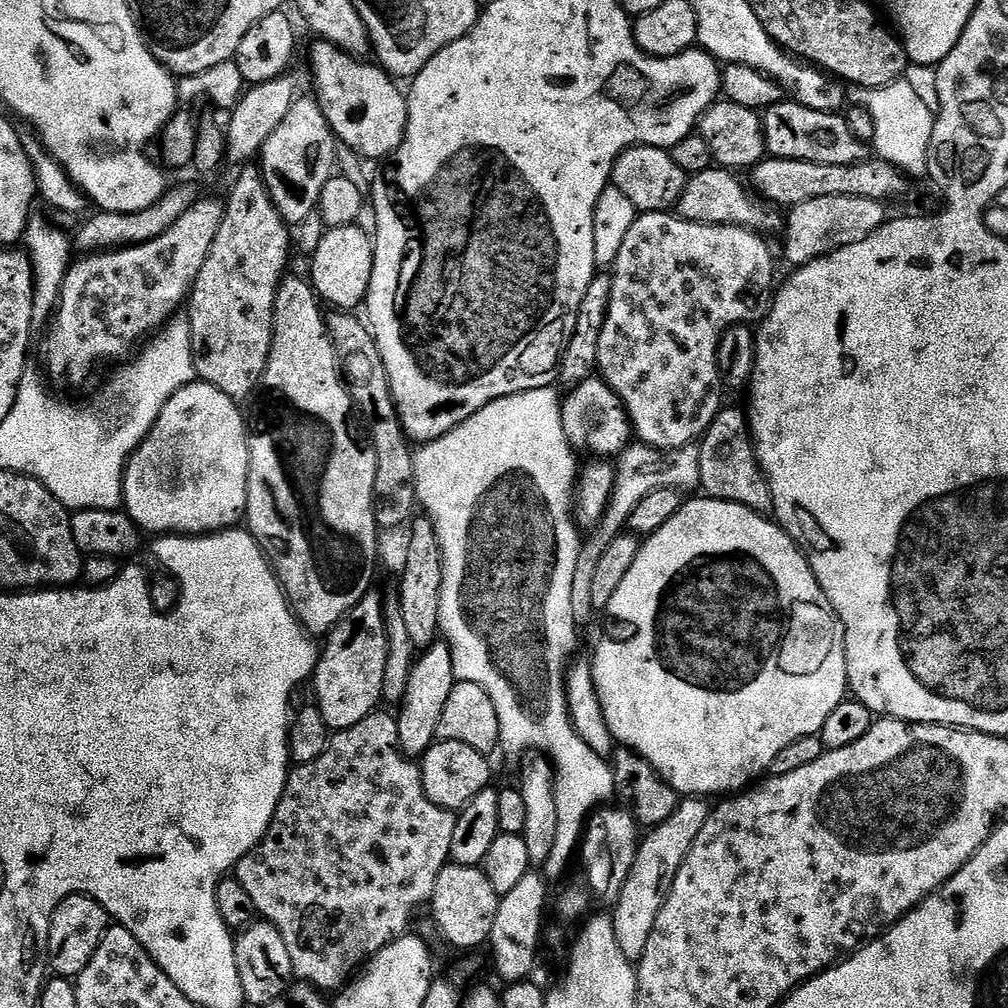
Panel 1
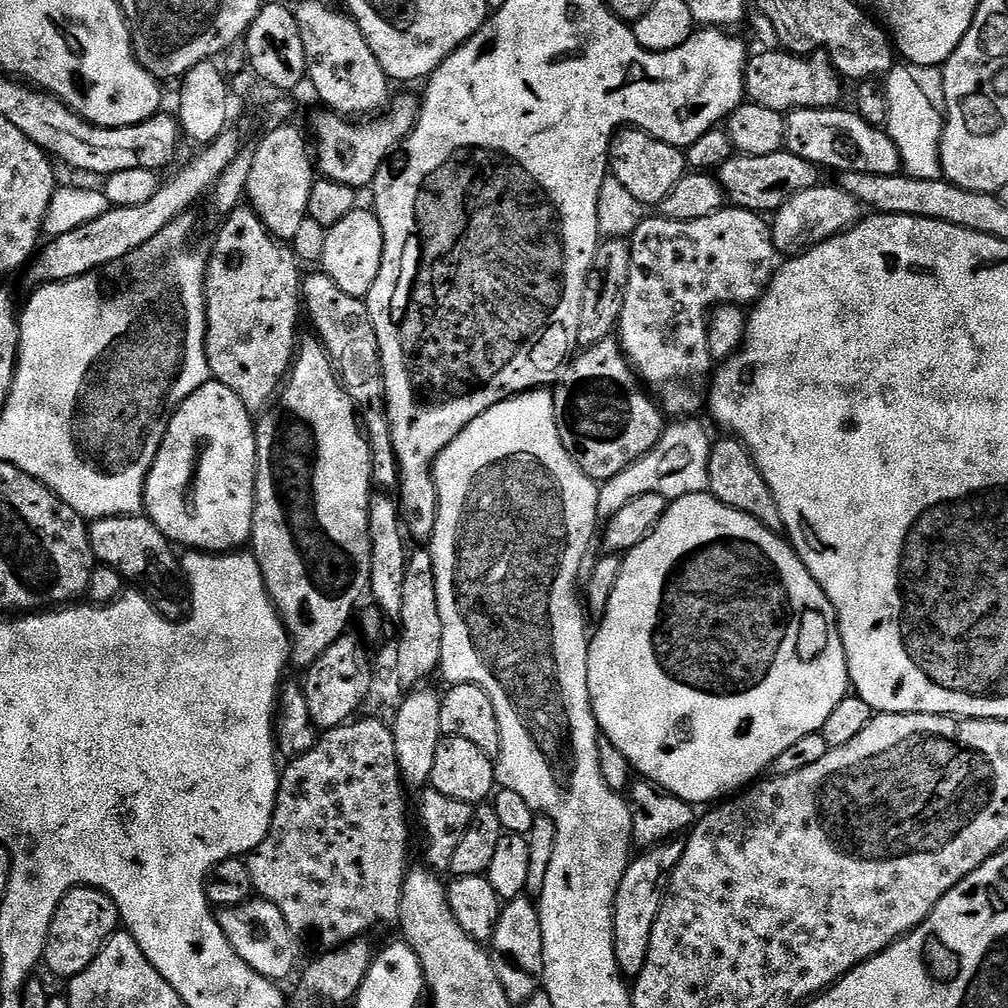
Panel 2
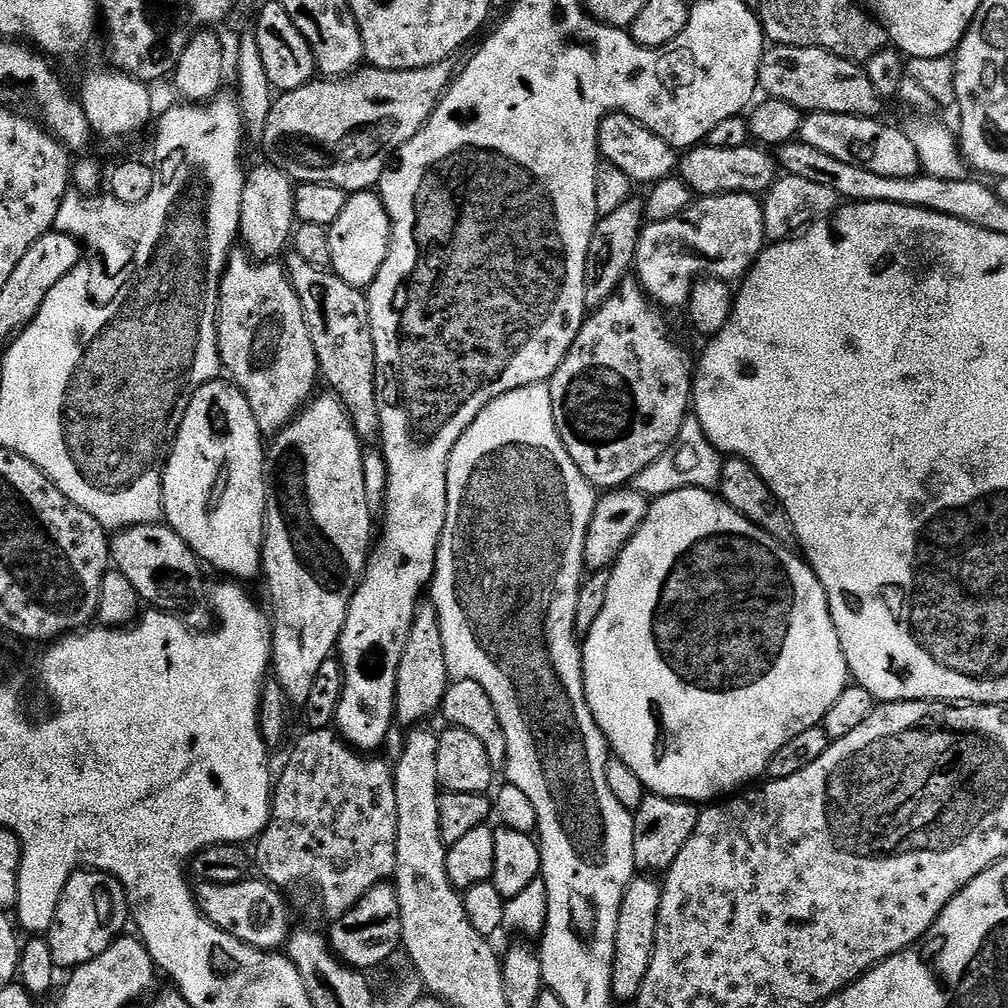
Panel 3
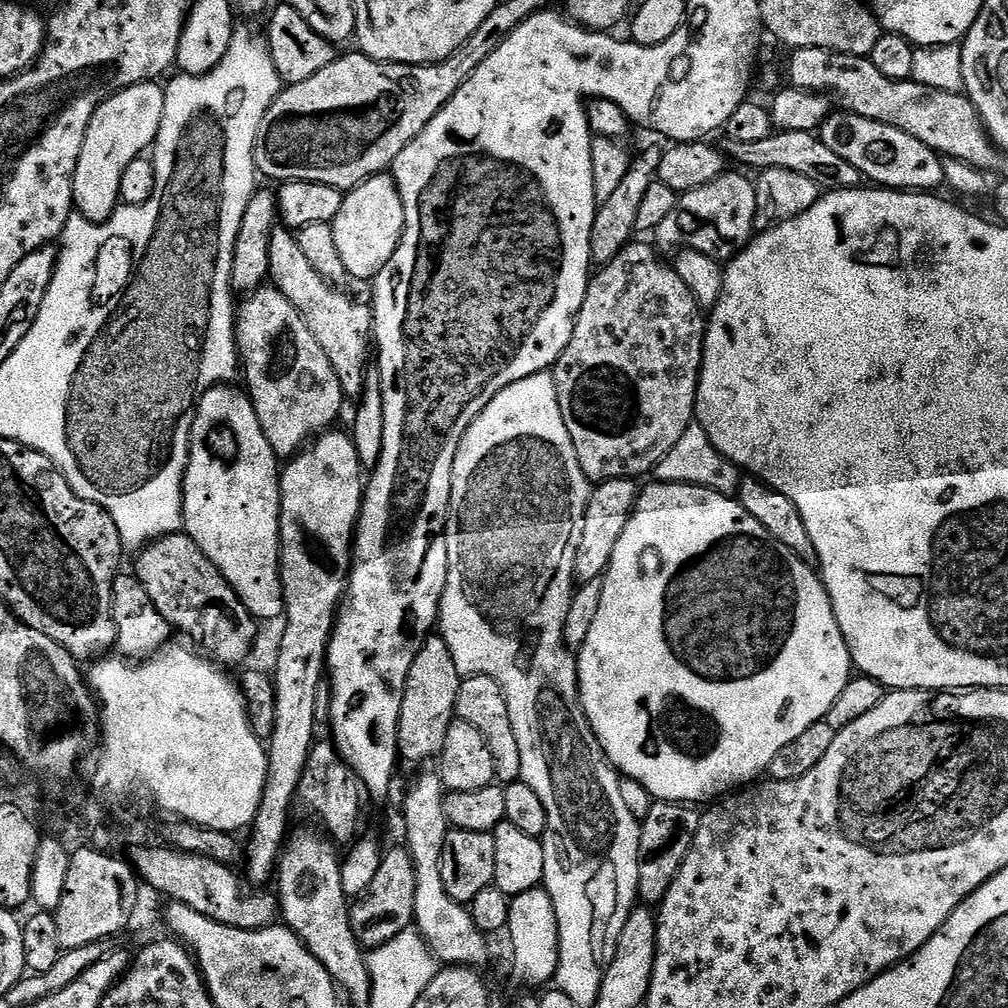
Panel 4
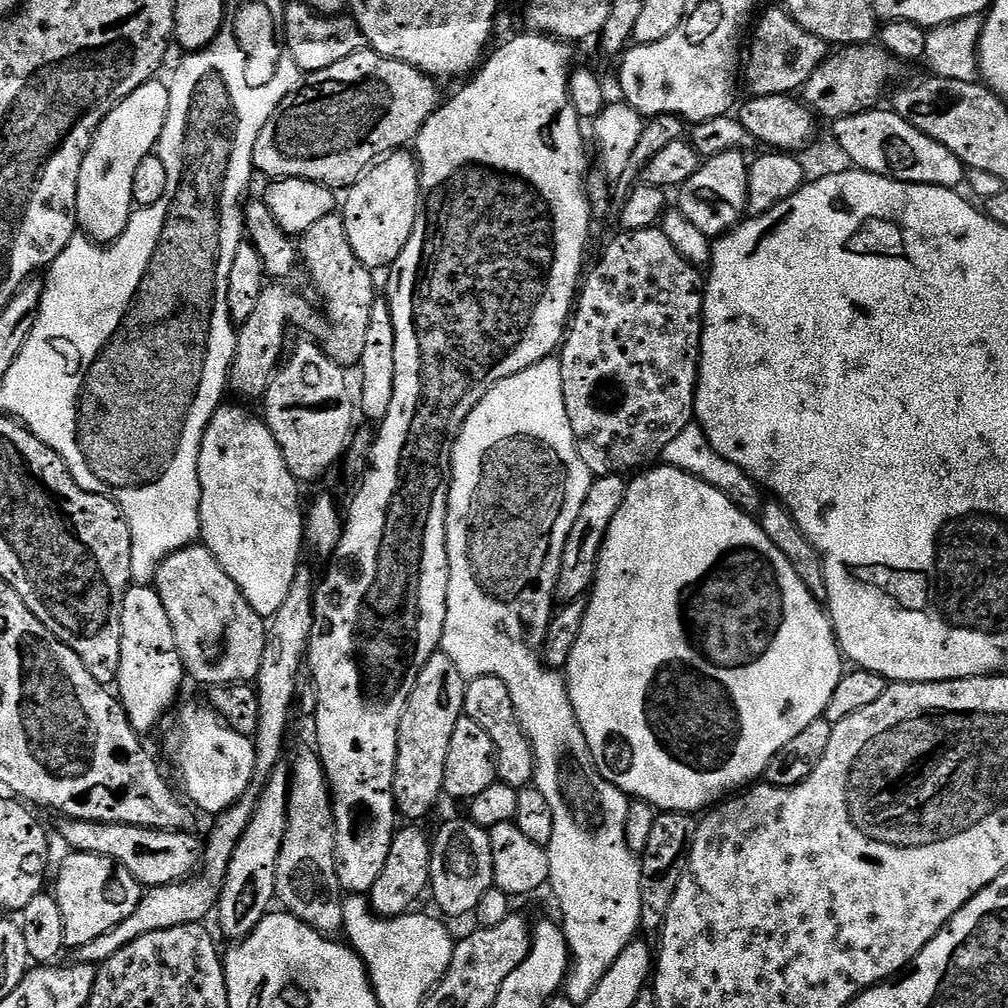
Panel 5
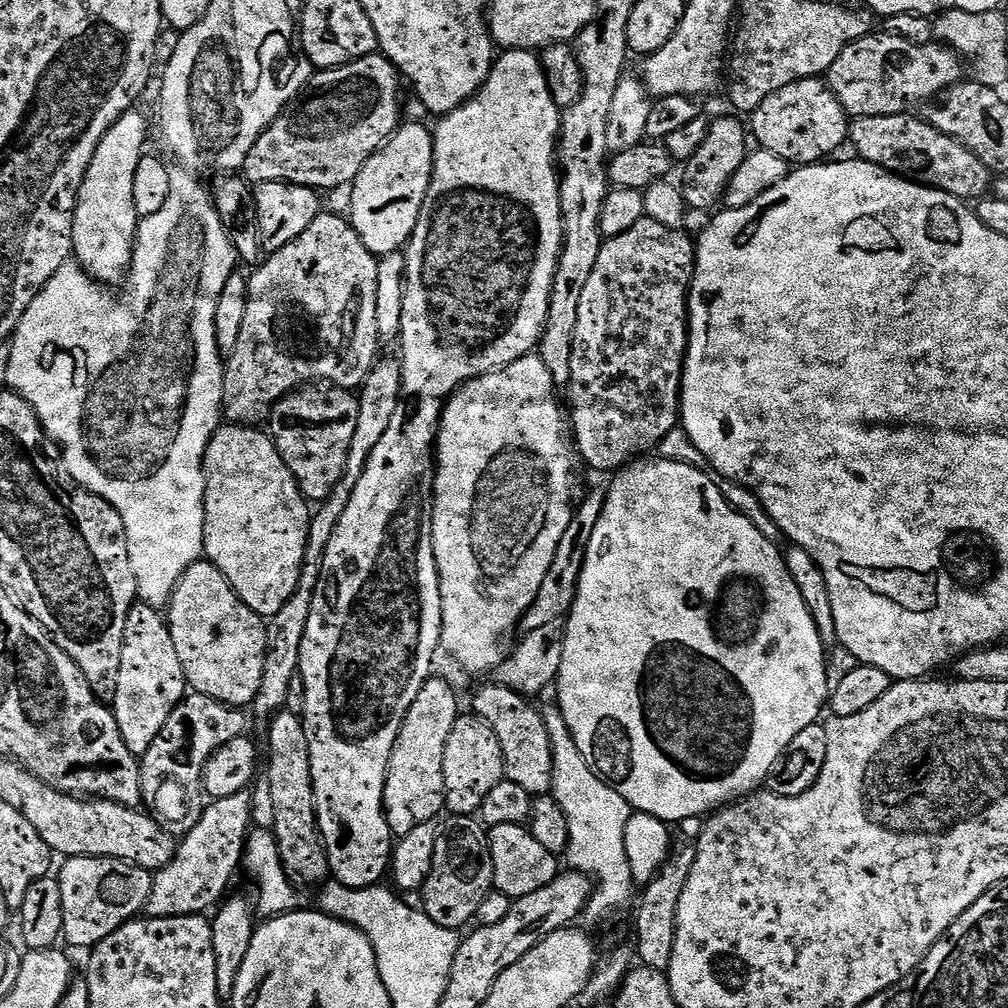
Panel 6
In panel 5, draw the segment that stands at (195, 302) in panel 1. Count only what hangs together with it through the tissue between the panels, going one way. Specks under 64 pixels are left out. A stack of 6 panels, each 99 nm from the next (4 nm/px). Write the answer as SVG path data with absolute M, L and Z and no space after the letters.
M309 340L302 341L292 353L287 353L286 359L273 372L272 381L262 397L262 419L274 434L274 442L278 442L282 458L286 458L286 466L297 482L322 479L336 463L340 464L345 459L354 435L354 392L348 389L345 369L330 359L319 343Z

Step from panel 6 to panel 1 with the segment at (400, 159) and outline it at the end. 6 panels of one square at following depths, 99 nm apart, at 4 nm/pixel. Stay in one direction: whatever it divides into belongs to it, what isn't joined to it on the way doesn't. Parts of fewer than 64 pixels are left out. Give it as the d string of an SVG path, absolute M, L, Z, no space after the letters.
M351 224L341 228L330 228L325 231L318 250L310 257L312 289L325 305L336 310L356 310L368 299L368 287L374 270L374 240L360 229Z

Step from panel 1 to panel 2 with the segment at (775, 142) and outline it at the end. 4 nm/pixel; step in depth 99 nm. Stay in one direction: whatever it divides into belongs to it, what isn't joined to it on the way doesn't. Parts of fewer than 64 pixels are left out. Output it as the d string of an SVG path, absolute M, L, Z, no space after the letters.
M843 107L834 108L798 108L794 112L787 113L784 125L784 148L787 151L798 154L798 158L806 158L806 162L819 164L821 169L833 168L836 174L841 172L861 172L862 174L890 174L897 175L901 171L898 146L889 138L883 127L871 124L857 116L855 111L843 112Z

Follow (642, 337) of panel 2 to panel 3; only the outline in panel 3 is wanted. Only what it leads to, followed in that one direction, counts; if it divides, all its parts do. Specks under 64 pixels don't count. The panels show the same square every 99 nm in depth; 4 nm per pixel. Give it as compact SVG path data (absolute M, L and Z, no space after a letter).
M745 192L702 196L691 204L681 216L670 218L670 222L645 223L638 238L634 276L648 293L649 300L659 305L661 309L683 309L688 303L690 290L696 285L697 280L711 278L729 282L743 281L765 247L764 205L757 197Z

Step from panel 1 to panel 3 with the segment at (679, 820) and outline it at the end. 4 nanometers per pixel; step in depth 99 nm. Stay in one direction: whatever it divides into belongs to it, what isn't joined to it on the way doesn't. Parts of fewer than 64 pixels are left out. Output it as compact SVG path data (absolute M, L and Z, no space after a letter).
M633 878L624 892L622 906L618 910L618 934L614 938L614 966L612 967L612 998L613 1001L635 1001L642 990L642 982L646 982L646 970L650 970L650 958L654 954L654 942L658 930L658 906L660 905L661 885L652 878Z

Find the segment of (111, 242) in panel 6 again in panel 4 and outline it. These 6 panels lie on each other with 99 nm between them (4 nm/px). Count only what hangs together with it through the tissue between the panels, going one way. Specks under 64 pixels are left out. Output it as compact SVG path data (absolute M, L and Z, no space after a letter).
M145 82L130 86L121 92L116 92L113 96L109 96L106 102L102 102L102 106L98 106L94 118L90 118L90 126L86 130L82 154L78 158L78 166L74 174L72 199L75 211L79 215L85 216L87 220L94 221L95 224L102 224L108 221L121 201L124 204L145 204L154 194L156 189L156 171L151 159L136 159L144 151L145 155L155 145L156 135L160 129L160 119L164 113L164 88L158 85L159 83L156 82Z

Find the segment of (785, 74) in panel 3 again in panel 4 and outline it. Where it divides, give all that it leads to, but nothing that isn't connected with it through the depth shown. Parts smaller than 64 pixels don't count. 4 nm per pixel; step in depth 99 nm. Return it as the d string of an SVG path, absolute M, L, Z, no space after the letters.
M798 48L789 56L792 57L788 60L787 83L791 87L801 88L807 92L823 92L837 101L840 99L844 103L841 105L853 116L870 118L874 122L894 126L910 134L910 138L918 138L918 142L930 146L935 152L939 152L941 157L948 160L961 160L963 164L969 164L989 174L995 174L1003 166L1005 153L988 135L974 102L968 99L967 95L947 93L946 90L934 89L931 86L919 84L913 79L891 80L884 77L867 56L852 56L848 52L831 52L821 48Z

